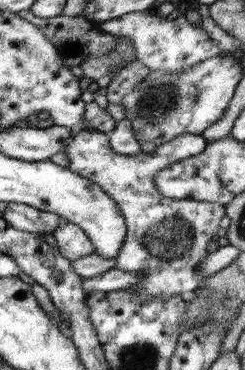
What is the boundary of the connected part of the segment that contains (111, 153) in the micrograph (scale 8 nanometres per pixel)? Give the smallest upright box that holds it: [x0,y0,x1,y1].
[64,129,226,301]

